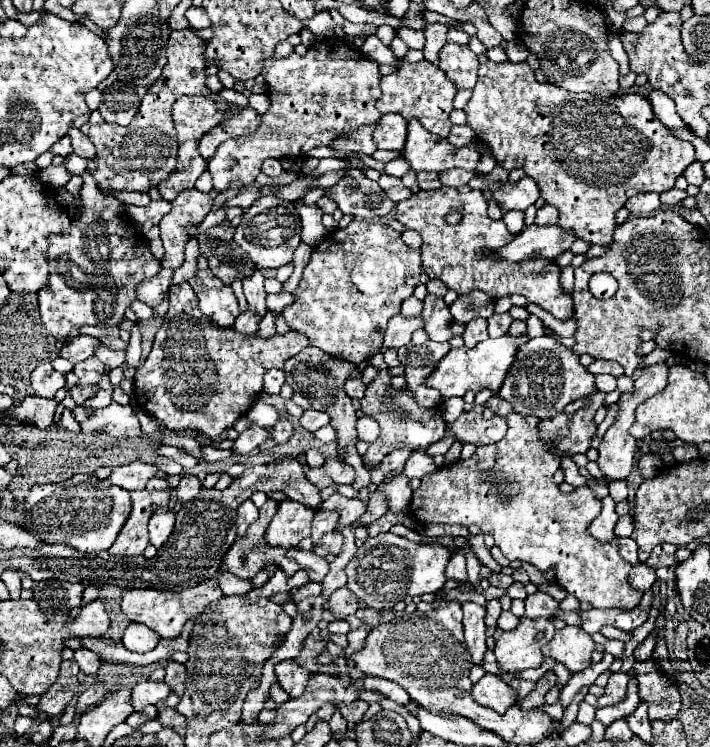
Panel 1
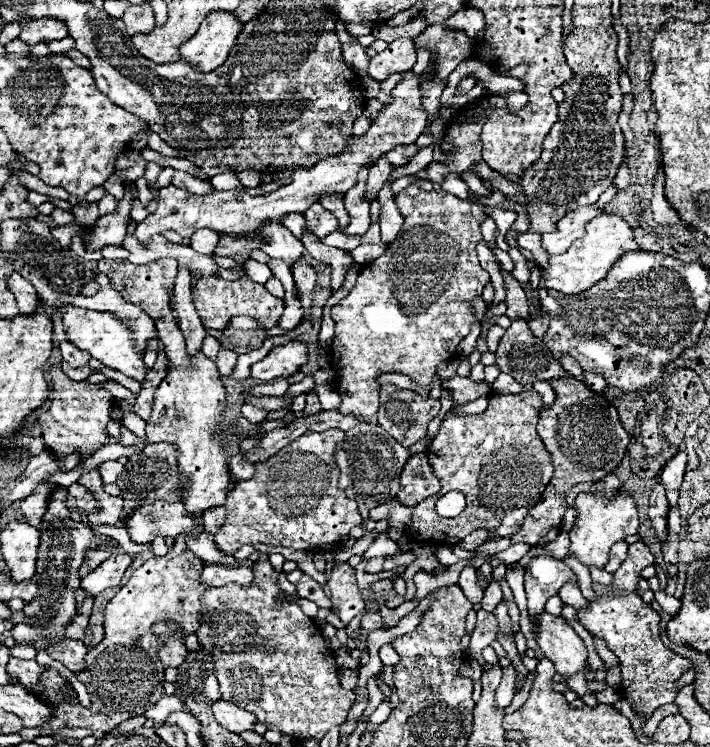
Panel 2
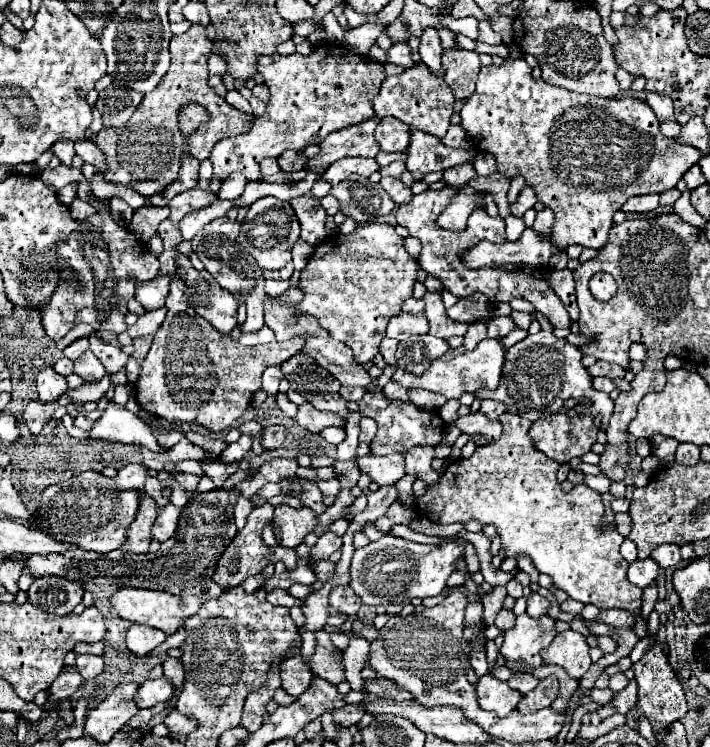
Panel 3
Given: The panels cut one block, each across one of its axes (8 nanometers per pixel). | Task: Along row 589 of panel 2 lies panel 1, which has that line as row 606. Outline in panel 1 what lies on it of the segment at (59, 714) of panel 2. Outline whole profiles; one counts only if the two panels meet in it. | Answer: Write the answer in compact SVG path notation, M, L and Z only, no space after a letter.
M204 580L194 588L186 588L180 592L174 590L152 590L152 588L134 588L124 592L122 596L122 610L128 616L128 620L132 622L142 622L148 628L156 630L156 634L160 634L160 638L178 638L182 634L182 628L186 624L188 618L200 614L206 610L206 606L210 606L212 602L222 598L222 590L216 584L216 580Z

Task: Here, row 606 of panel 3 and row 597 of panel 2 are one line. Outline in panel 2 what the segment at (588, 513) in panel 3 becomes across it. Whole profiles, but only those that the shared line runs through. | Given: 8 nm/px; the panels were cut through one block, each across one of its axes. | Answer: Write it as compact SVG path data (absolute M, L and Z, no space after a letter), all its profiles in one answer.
M644 542L630 544L628 558L614 574L614 584L604 586L604 590L616 592L618 596L598 594L598 600L592 602L590 610L582 610L578 614L580 624L588 628L596 638L602 638L606 646L618 656L620 668L622 668L620 692L634 706L634 712L638 718L650 718L656 708L660 708L662 704L674 702L674 696L678 692L674 682L686 670L690 670L690 662L686 658L676 656L658 638L660 614L652 610L650 604L644 604L642 598L636 594L636 584L640 578L638 572L642 572L646 566L652 566L652 564L654 564L654 556L650 554L650 548Z

